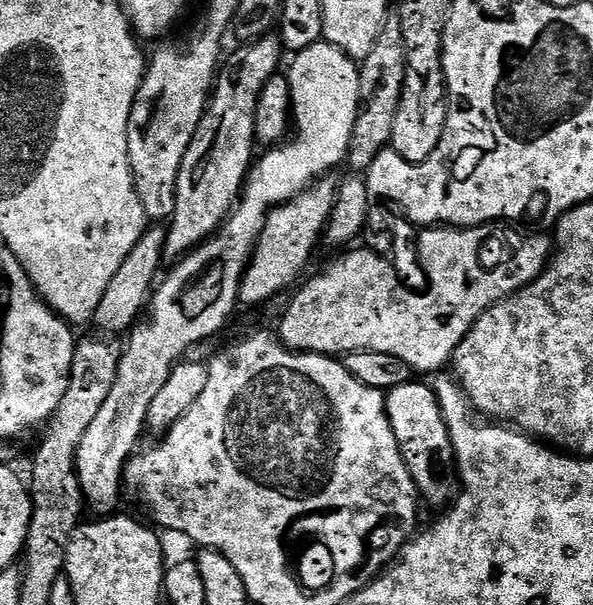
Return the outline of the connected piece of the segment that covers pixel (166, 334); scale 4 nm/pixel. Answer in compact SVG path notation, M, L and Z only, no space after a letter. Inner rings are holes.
M323 40L299 51L293 58L296 59L293 60L292 67L286 71L286 77L292 97L290 118L294 123L294 133L283 144L269 149L272 150L269 154L264 154L261 158L259 155L255 159L252 169L248 171L244 189L224 225L208 241L200 243L195 250L179 259L173 265L176 267L169 274L167 271L163 275L162 281L155 287L150 299L150 309L146 317L137 321L127 335L128 347L125 345L120 355L118 376L114 379L114 388L110 388L110 396L106 396L102 408L98 408L98 416L94 416L90 428L86 428L76 453L76 471L79 474L79 482L83 486L87 507L90 512L91 510L96 512L95 515L110 516L117 511L115 509L120 502L120 494L124 492L124 466L137 451L139 438L146 434L150 400L158 396L158 391L161 390L162 384L166 384L172 367L187 355L184 353L191 346L214 337L227 324L228 317L235 312L236 306L238 307L245 267L252 258L257 238L267 222L269 211L298 197L320 178L335 171L335 166L339 162L343 163L348 157L354 124L360 111L359 65L342 53L338 47L331 46Z

